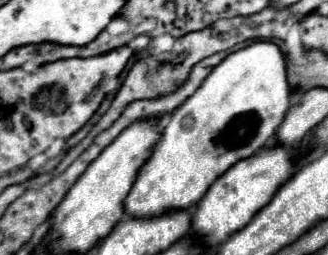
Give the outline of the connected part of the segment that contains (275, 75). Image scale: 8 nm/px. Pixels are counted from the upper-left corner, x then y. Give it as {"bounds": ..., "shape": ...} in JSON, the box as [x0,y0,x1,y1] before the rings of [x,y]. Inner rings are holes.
{"bounds":[125,41,291,217],"shape":[[[253,41],[245,49],[239,49],[225,57],[217,65],[201,87],[184,103],[169,113],[169,123],[163,129],[161,141],[155,145],[149,161],[141,167],[135,185],[125,199],[125,211],[133,217],[153,217],[169,209],[187,209],[201,201],[209,185],[223,175],[239,159],[251,157],[257,149],[265,147],[277,125],[281,125],[291,101],[291,87],[287,83],[287,65],[281,49],[271,41]]]}

